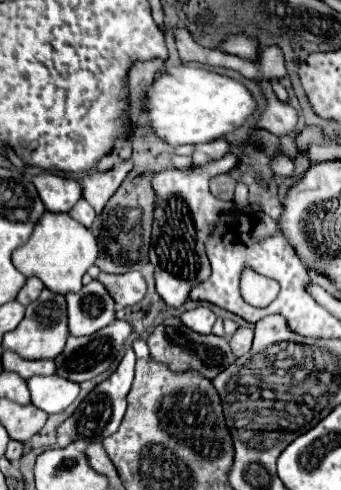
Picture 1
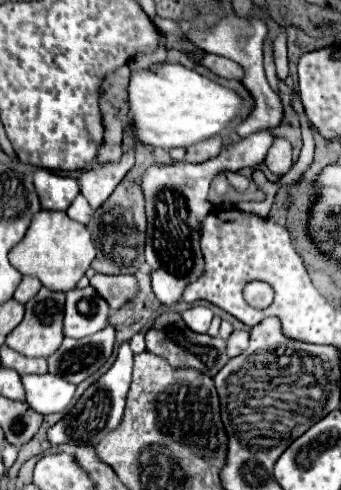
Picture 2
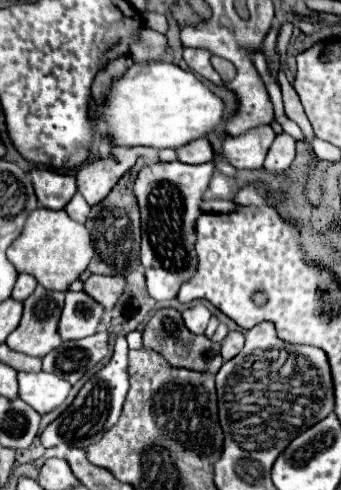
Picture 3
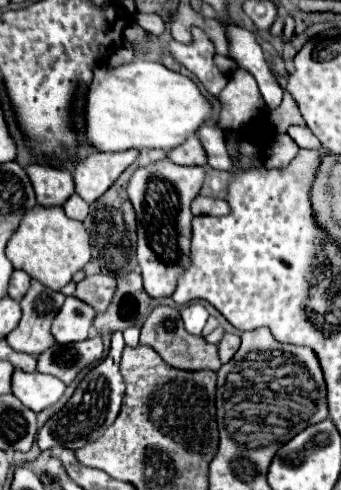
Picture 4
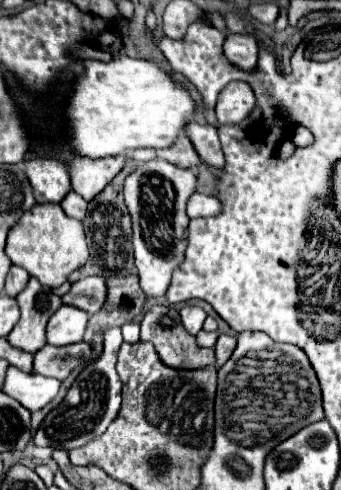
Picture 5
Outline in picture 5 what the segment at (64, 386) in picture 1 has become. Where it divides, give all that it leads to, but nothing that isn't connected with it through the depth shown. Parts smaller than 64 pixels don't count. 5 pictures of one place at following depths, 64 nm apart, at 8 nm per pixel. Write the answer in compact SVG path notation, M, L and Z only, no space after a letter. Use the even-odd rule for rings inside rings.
M14 366L8 368L8 376L4 382L2 392L16 398L24 408L36 412L50 404L60 390L60 380L48 378L42 374L26 374Z

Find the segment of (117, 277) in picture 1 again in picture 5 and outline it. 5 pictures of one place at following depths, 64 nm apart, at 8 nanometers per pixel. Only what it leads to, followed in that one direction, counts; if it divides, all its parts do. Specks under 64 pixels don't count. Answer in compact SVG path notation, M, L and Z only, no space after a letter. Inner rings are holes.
M88 276L80 278L72 284L70 292L62 296L64 304L76 304L84 308L88 314L96 314L108 296L108 284L104 276Z

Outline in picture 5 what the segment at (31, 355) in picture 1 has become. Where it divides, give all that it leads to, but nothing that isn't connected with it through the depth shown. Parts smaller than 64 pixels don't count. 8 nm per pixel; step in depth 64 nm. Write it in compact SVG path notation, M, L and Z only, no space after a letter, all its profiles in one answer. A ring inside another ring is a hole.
M30 278L28 286L16 296L20 306L20 320L8 334L8 342L24 352L36 354L46 342L46 324L50 316L62 306L62 298L50 288L44 288L36 278Z

